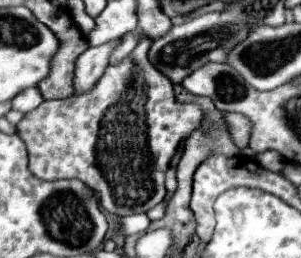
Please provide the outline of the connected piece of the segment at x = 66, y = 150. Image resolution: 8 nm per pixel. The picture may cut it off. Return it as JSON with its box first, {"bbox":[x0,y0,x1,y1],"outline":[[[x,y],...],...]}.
{"bbox":[16,37,202,217],"outline":[[[140,37],[138,45],[126,59],[118,65],[108,65],[106,73],[90,93],[72,99],[44,101],[16,125],[18,135],[28,147],[30,171],[36,177],[46,181],[80,179],[96,191],[102,209],[114,213],[116,217],[146,213],[166,197],[164,173],[170,167],[176,147],[200,125],[202,117],[200,107],[182,105],[174,99],[170,79],[154,69],[148,59],[150,45],[152,41],[148,37]]]}

